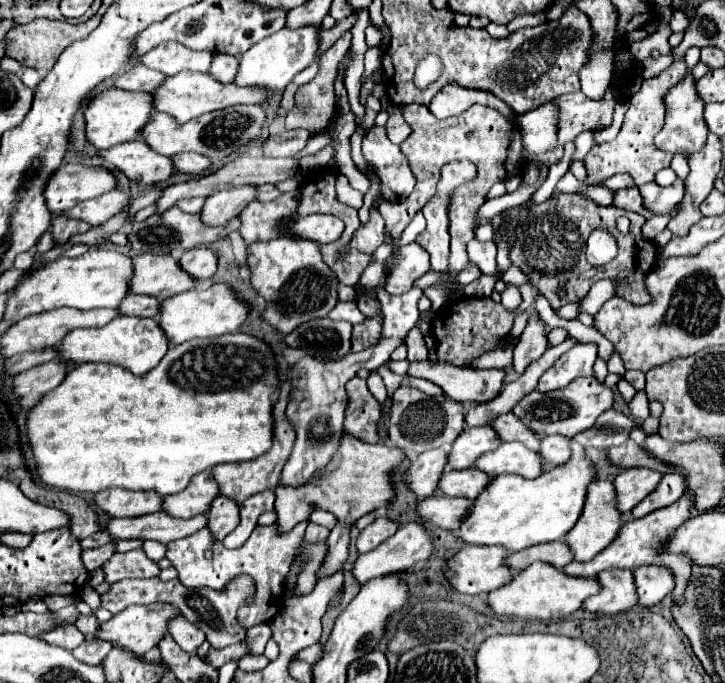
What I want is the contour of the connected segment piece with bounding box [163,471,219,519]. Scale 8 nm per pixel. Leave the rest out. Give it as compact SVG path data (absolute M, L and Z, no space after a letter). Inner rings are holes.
M203 471L201 475L197 475L197 479L193 479L193 483L185 491L167 495L163 509L173 517L189 519L193 515L207 513L215 497L219 497L219 485L211 471Z

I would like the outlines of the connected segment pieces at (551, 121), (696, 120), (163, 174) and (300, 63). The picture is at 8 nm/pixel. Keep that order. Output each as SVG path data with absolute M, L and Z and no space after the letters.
M545 103L515 121L523 133L525 153L543 153L557 145L557 111Z
M691 47L687 53L685 53L685 63L687 63L687 73L685 77L675 85L671 87L665 97L663 97L663 103L665 103L665 125L661 129L661 133L657 135L657 147L661 147L663 151L673 151L673 153L693 153L697 149L701 149L705 145L705 139L707 139L707 123L703 119L703 107L705 107L705 101L701 101L697 89L695 89L695 79L693 79L693 67L697 65L699 61L699 47Z
M141 137L131 143L119 143L111 149L99 151L99 155L121 169L129 179L141 183L161 183L175 173L173 161L153 151Z
M305 25L305 27L297 27L297 29L285 27L277 33L261 39L245 55L241 55L241 65L239 65L239 73L237 73L235 83L241 83L243 87L265 85L273 93L283 91L293 81L293 77L297 73L307 69L317 59L319 33L321 33L321 25L313 25L313 27Z

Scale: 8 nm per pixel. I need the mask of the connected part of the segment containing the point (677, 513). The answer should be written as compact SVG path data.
M685 493L679 501L675 501L673 505L667 505L659 511L653 511L649 513L647 517L641 517L641 519L631 519L625 523L625 527L621 529L621 537L615 539L613 545L609 545L605 551L601 551L601 555L593 557L589 563L569 563L565 567L565 571L569 575L577 575L577 577L597 577L601 571L605 569L615 569L615 567L621 567L621 569L635 569L639 565L665 565L669 567L673 573L675 573L675 579L677 579L677 587L673 591L673 597L677 601L683 599L683 591L687 587L687 581L689 581L689 575L691 575L691 561L689 561L689 555L675 555L671 551L665 549L665 543L671 539L671 535L677 531L677 527L681 527L689 517L691 517L691 511L693 511L693 505L695 505L695 499L693 495Z

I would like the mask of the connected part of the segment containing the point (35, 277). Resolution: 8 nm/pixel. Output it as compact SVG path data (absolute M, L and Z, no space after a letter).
M91 249L77 259L59 257L57 261L29 273L27 279L17 285L15 295L7 301L5 319L11 323L21 321L27 315L57 307L75 309L97 309L97 307L119 307L121 301L131 293L133 259L129 255L105 249Z

